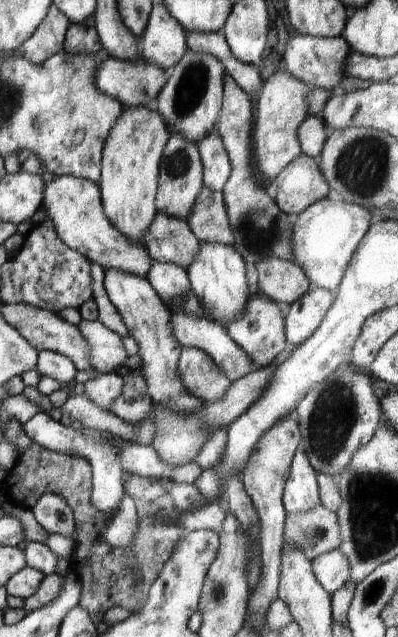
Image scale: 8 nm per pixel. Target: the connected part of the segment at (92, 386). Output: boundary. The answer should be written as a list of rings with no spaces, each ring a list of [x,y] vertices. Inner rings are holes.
[[[120,372],[102,373],[84,385],[85,396],[105,411],[109,411],[110,407],[114,407],[116,398],[123,394],[123,376]]]

